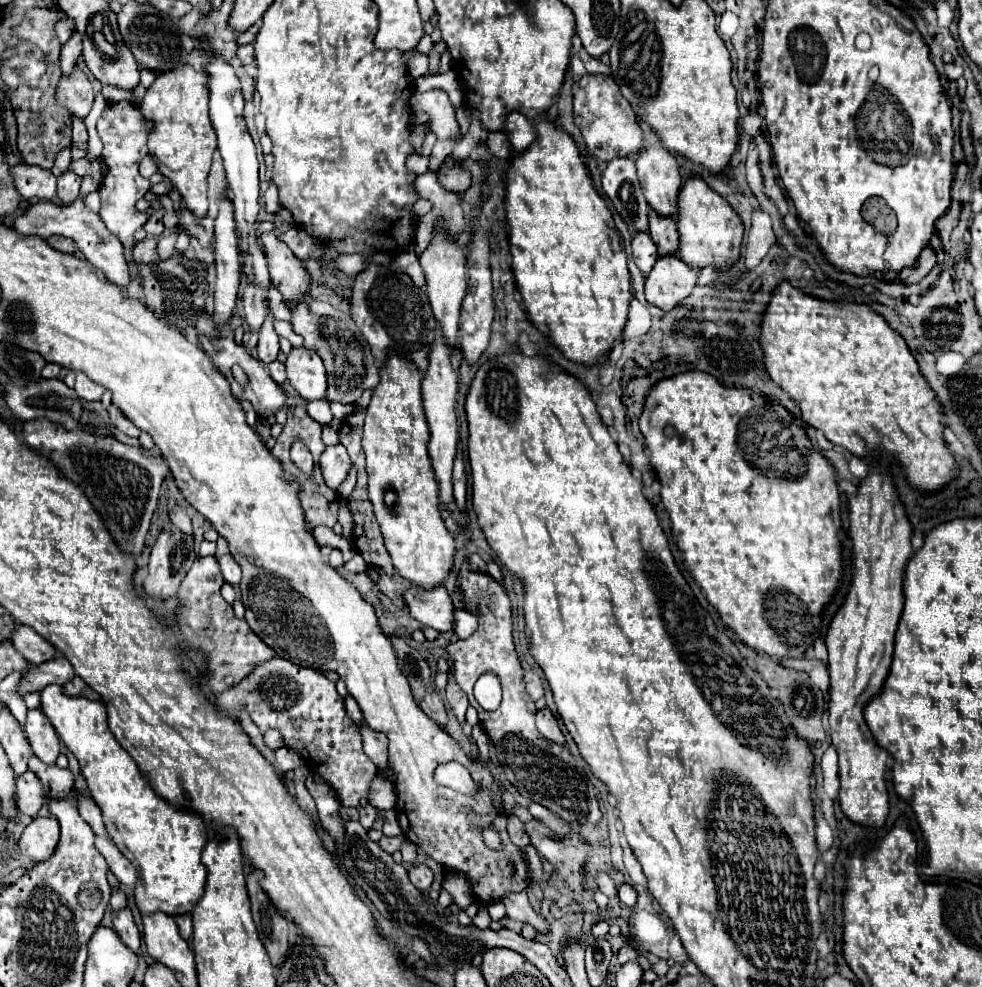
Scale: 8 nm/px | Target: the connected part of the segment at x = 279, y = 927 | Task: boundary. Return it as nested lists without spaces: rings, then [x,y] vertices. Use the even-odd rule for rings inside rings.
[[[251,865],[251,869],[247,869],[247,891],[251,899],[253,921],[271,957],[271,963],[279,965],[289,949],[289,929],[293,929],[293,921],[281,915],[281,911],[275,911],[271,899],[261,889],[261,879],[263,873],[255,871],[255,867]]]

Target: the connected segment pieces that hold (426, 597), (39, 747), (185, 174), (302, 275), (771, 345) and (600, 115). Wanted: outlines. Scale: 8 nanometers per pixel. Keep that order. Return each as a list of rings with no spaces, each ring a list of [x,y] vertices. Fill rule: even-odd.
[[[411,585],[403,591],[405,605],[409,613],[423,625],[433,627],[435,631],[451,631],[453,629],[453,603],[447,595],[445,587],[433,587],[433,591],[425,591],[417,585]]]
[[[29,709],[25,721],[25,733],[33,747],[33,753],[43,761],[53,765],[57,755],[61,753],[61,741],[55,733],[55,727],[43,715],[41,709]]]
[[[189,63],[177,71],[169,71],[169,75],[157,75],[139,109],[143,119],[153,125],[147,135],[147,147],[159,173],[175,185],[185,205],[197,217],[205,217],[209,207],[207,175],[217,147],[217,137],[209,119],[209,75],[205,75],[205,71],[195,71]]]
[[[275,231],[263,233],[259,239],[265,249],[271,283],[279,289],[279,293],[283,295],[285,301],[289,301],[289,303],[299,301],[299,297],[309,291],[309,275],[307,275],[303,263],[275,235]]]
[[[787,279],[781,281],[775,291],[771,293],[771,301],[765,305],[765,311],[761,315],[761,337],[759,337],[761,349],[763,349],[763,359],[765,359],[765,369],[771,375],[773,383],[779,385],[793,401],[799,403],[801,413],[803,413],[803,421],[819,431],[823,431],[823,435],[837,447],[843,447],[845,451],[861,457],[861,459],[889,459],[889,457],[897,457],[899,463],[903,465],[907,479],[913,487],[919,487],[923,491],[937,491],[941,489],[945,483],[949,483],[955,475],[957,475],[957,465],[953,461],[953,455],[949,453],[945,441],[943,441],[943,423],[941,423],[941,411],[939,405],[935,403],[935,393],[931,391],[931,387],[927,385],[925,377],[919,373],[917,361],[911,355],[905,339],[889,327],[889,323],[875,313],[869,305],[865,303],[849,303],[849,305],[841,305],[837,301],[825,301],[813,295],[807,295],[803,291],[799,291],[797,287],[793,287]]]
[[[583,75],[573,85],[573,109],[575,109],[575,125],[581,129],[583,141],[593,157],[599,163],[607,163],[615,157],[625,157],[641,151],[645,147],[645,139],[641,135],[639,119],[629,107],[629,101],[623,99],[617,83],[607,75]]]

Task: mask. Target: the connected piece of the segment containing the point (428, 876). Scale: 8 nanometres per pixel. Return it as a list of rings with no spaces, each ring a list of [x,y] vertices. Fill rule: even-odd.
[[[415,865],[415,867],[411,867],[411,869],[409,869],[409,877],[411,877],[411,883],[413,883],[421,893],[429,891],[429,887],[431,887],[431,883],[433,883],[433,873],[431,873],[431,869],[429,869],[427,865]]]

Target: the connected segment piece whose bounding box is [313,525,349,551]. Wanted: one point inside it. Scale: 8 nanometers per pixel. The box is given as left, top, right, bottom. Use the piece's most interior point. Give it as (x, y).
(323, 535)

